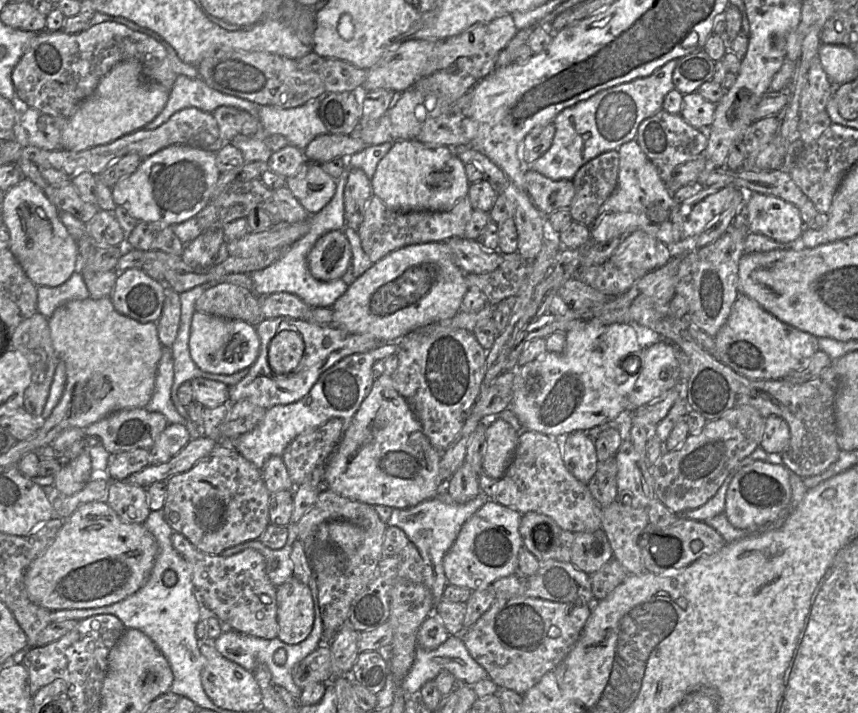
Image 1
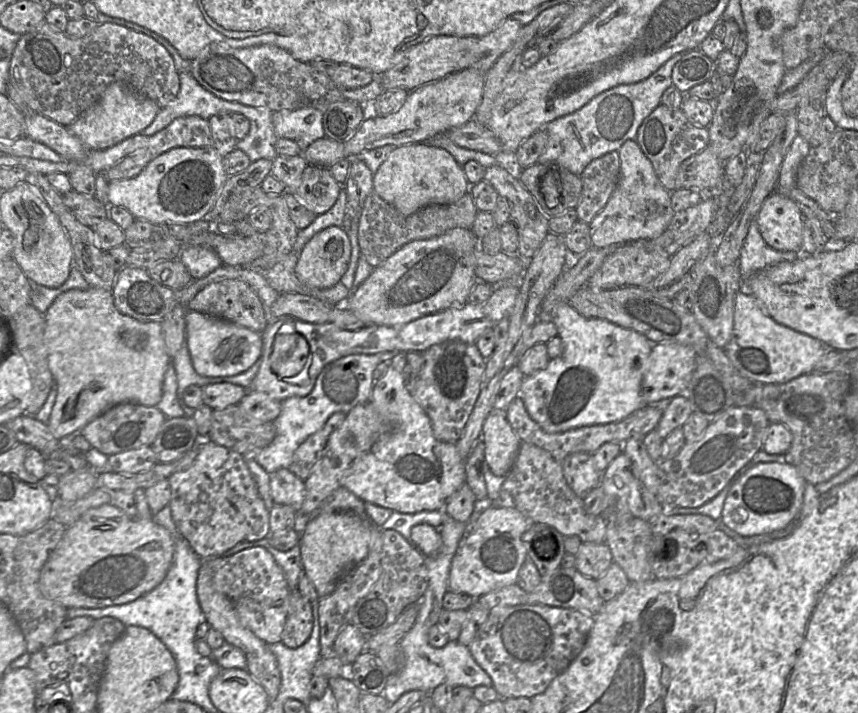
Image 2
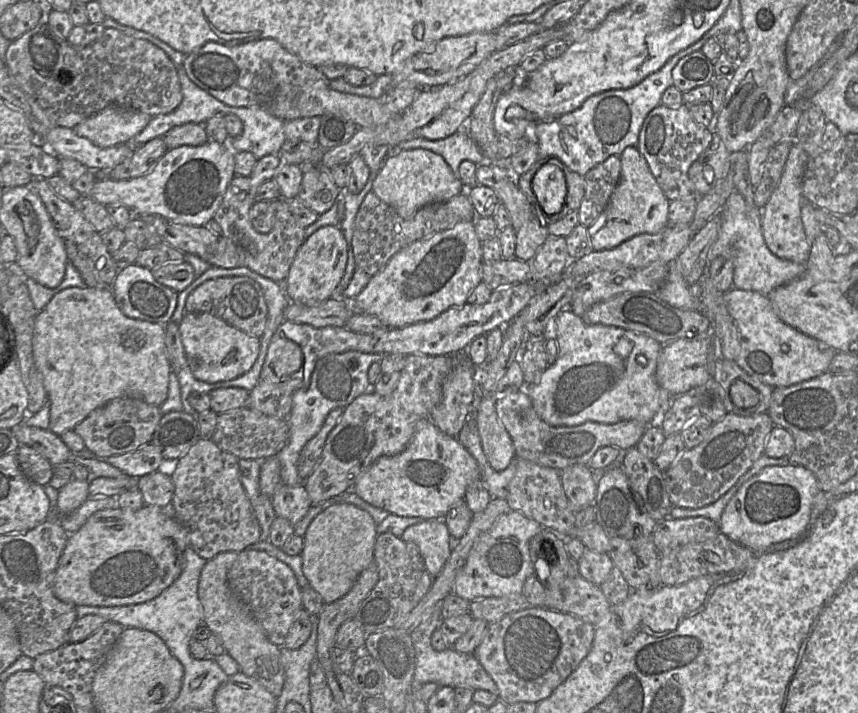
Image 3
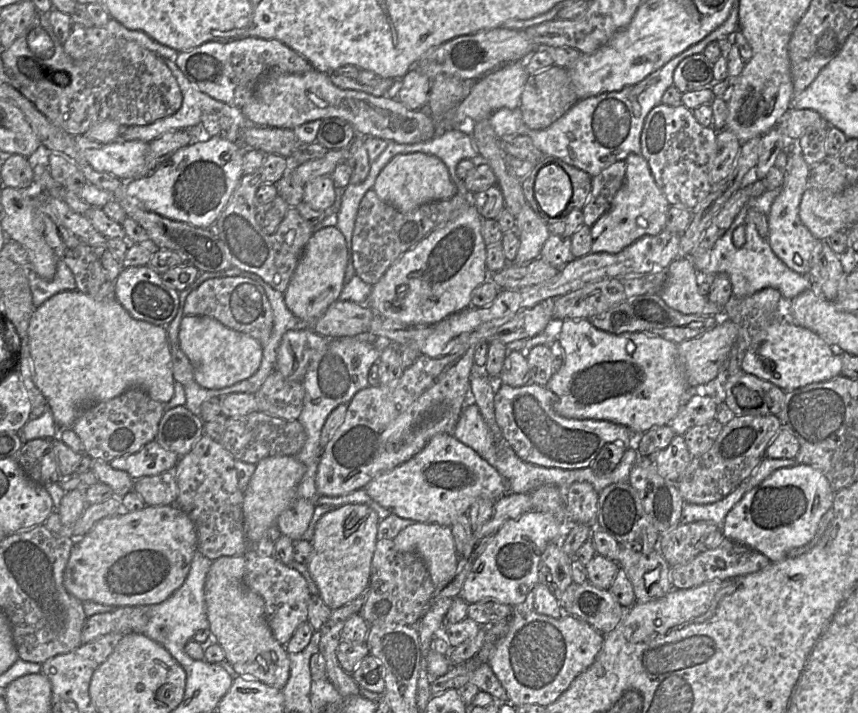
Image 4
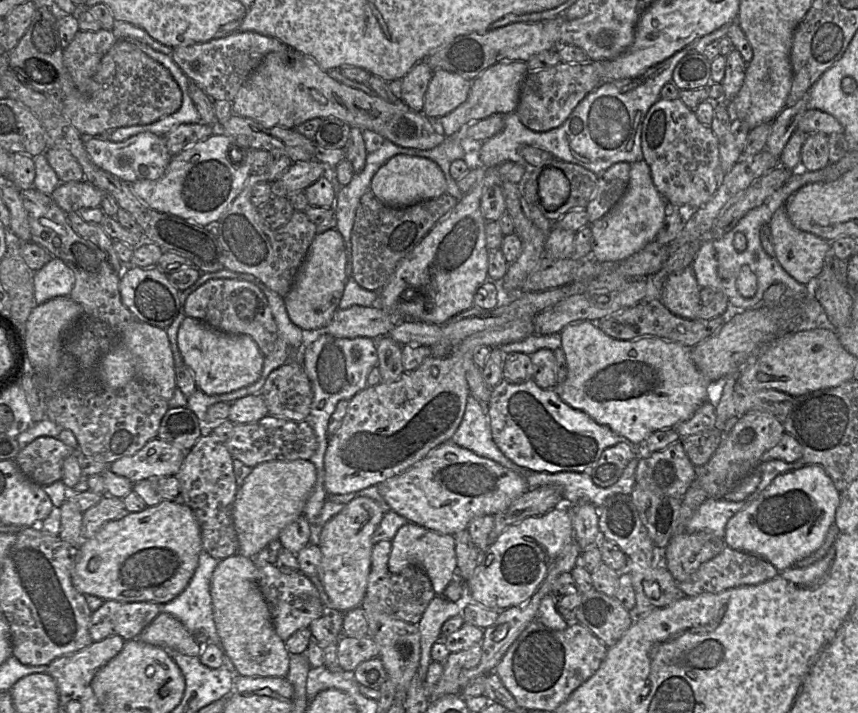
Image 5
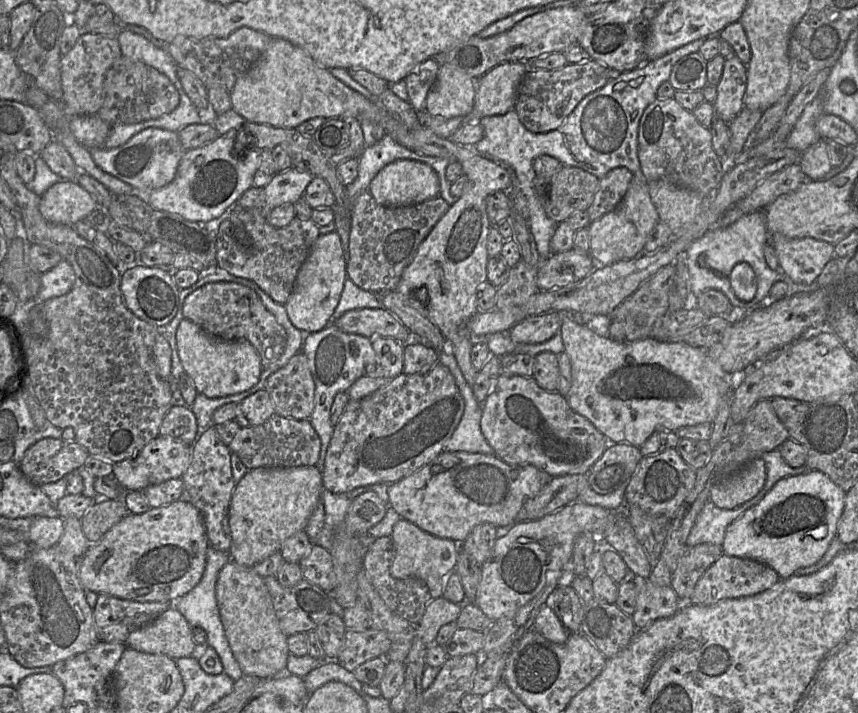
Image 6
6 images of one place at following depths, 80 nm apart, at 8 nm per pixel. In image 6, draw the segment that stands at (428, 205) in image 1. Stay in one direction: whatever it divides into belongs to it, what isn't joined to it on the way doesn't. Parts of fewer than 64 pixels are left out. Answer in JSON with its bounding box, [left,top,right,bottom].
[368,160,439,207]

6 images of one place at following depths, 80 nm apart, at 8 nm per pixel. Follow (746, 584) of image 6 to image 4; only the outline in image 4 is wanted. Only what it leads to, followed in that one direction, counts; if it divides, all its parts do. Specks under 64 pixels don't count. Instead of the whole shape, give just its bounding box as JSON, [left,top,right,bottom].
[670,538,770,589]

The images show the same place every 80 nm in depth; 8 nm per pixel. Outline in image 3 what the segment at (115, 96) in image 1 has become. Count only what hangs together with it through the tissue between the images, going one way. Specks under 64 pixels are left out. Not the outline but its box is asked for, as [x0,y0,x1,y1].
[72,106,152,147]

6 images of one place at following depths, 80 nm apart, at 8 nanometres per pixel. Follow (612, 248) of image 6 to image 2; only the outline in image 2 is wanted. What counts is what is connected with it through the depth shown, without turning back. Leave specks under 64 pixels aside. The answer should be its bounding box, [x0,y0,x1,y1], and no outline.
[589,140,675,248]

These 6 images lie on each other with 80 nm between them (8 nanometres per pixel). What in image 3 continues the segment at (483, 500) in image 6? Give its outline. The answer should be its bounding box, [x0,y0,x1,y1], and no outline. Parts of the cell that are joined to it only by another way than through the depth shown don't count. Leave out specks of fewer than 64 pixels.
[349,418,479,520]

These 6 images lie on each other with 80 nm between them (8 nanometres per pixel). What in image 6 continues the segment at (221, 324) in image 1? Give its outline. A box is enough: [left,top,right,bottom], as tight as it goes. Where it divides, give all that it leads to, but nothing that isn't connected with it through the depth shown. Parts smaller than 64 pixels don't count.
[176,319,262,398]

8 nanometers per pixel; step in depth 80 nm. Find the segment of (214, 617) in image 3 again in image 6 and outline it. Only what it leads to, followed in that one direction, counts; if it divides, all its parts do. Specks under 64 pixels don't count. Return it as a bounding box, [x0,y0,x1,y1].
[215,559,290,679]

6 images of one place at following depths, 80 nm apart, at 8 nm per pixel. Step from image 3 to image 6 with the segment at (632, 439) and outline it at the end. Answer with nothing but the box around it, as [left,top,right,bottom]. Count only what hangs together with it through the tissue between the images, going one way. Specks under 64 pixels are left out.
[481,374,610,476]

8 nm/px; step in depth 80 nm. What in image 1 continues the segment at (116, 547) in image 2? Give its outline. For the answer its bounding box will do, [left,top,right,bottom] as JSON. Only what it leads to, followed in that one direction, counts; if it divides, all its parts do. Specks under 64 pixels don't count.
[25,502,158,611]

